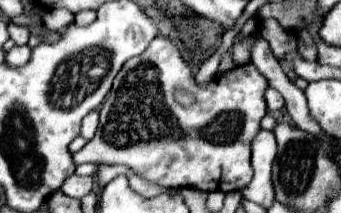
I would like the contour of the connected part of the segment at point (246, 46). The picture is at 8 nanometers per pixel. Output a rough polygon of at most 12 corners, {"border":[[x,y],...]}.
{"border":[[251,40],[233,46],[233,58],[247,64],[251,56]]}

